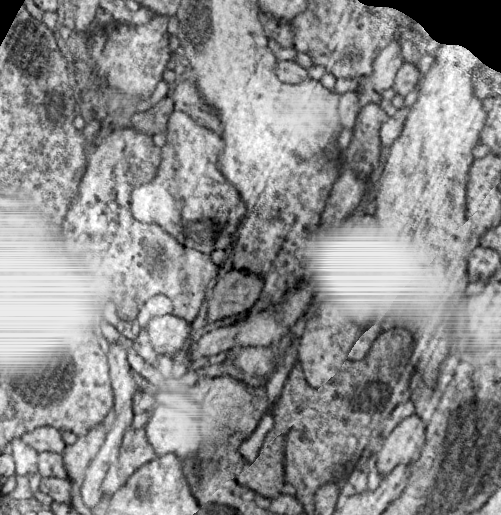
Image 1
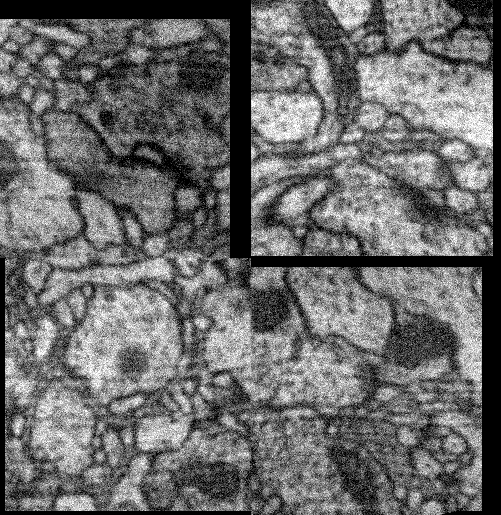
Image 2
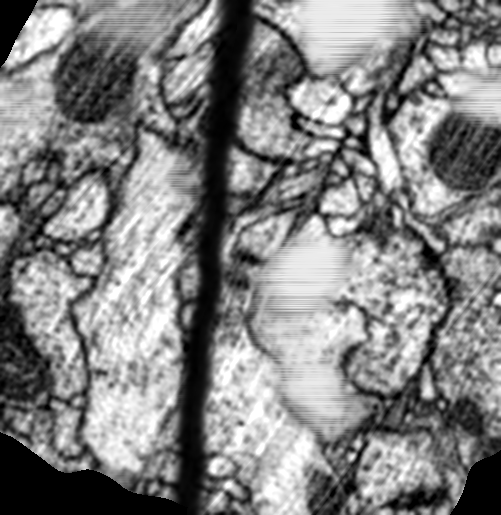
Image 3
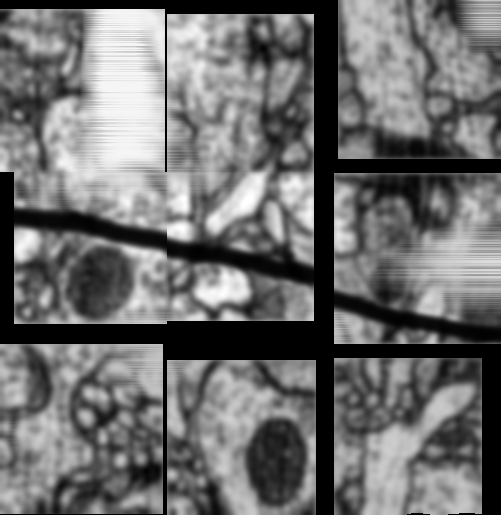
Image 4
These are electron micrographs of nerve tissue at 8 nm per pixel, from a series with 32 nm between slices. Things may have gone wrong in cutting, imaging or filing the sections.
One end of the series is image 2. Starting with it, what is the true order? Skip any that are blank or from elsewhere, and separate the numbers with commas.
2, 4, 1, 3

